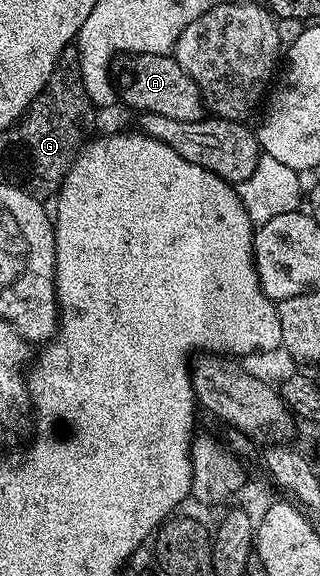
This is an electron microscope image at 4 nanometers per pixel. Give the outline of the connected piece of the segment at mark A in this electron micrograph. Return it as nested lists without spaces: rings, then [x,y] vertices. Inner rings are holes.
[[[132,53],[125,58],[122,66],[116,69],[116,97],[130,109],[138,109],[139,114],[155,113],[168,115],[168,119],[181,121],[200,121],[204,117],[202,90],[165,53]]]

